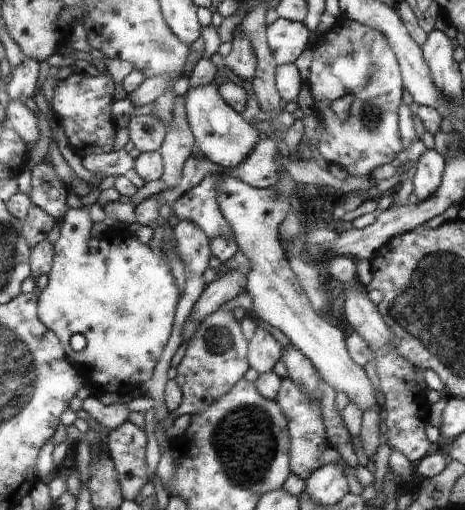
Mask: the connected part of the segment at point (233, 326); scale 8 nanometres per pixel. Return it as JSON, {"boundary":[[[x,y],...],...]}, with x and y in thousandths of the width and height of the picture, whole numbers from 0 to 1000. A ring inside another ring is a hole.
{"boundary":[[[469,606],[434,629],[422,657],[404,671],[396,700],[381,716],[378,747],[391,763],[391,794],[378,802],[383,814],[426,814],[454,798],[473,778],[486,775],[520,745],[538,724],[529,708],[529,684],[538,678],[520,661],[516,631],[490,606]]]}

